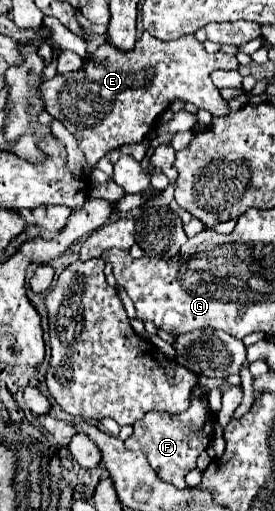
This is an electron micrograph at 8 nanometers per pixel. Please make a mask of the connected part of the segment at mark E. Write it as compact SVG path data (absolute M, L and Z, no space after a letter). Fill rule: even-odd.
M143 32L143 36L135 42L135 48L129 52L121 52L111 42L105 42L103 46L97 48L97 52L93 54L93 60L85 62L81 70L57 74L55 78L43 82L39 88L39 98L43 100L45 110L53 118L61 120L63 126L77 138L77 144L87 158L87 164L93 166L109 150L117 150L125 144L141 142L143 138L147 138L147 134L157 126L159 116L169 108L169 104L173 100L191 102L199 108L205 108L215 118L227 116L231 112L231 108L229 108L227 100L221 98L221 94L215 88L215 84L211 82L209 74L217 68L237 70L237 66L239 66L239 62L235 56L225 54L225 52L209 54L195 36L183 36L183 38L177 38L171 42L161 42L161 40L153 38L149 32Z

